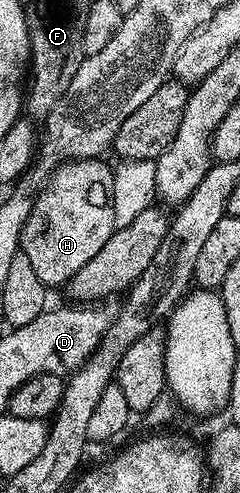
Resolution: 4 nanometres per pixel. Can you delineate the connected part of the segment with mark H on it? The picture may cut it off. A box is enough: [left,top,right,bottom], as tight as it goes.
[19,158,115,286]

